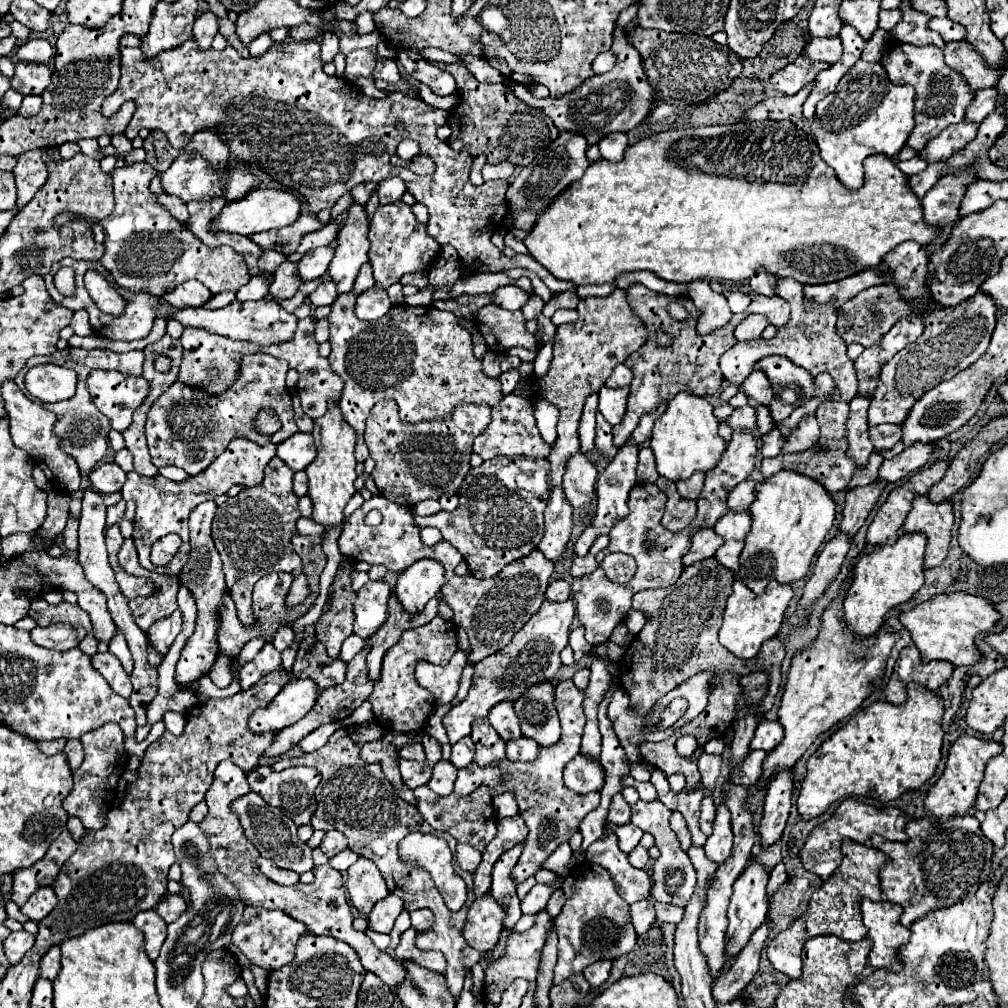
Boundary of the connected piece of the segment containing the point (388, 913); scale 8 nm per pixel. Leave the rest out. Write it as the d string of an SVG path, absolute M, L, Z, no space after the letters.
M388 894L384 900L380 900L380 902L372 908L370 918L368 918L370 930L390 934L390 930L392 930L392 926L394 926L394 920L400 916L402 910L404 910L404 902L402 902L398 896Z

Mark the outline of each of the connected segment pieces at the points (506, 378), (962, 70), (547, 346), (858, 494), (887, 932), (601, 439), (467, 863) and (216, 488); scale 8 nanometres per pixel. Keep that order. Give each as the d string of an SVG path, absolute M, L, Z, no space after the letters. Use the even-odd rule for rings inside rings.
M514 368L514 370L510 370L510 372L504 372L504 374L500 376L500 382L502 382L502 392L504 392L504 396L510 394L510 392L514 392L514 388L516 388L518 382L520 382L520 372L518 372L518 368Z
M964 40L946 42L942 52L946 64L956 70L974 92L996 86L998 78L1002 76L1002 72L992 72L992 68L984 68L984 60L980 60L980 56L976 56L976 52L972 52L972 48L964 44Z
M554 338L544 342L536 360L534 360L534 374L536 376L544 376L544 372L548 372L548 364L552 360L552 342L554 342Z
M872 482L870 486L848 490L844 512L842 512L844 518L838 526L838 530L852 538L862 528L868 512L874 508L882 490L884 490L884 484L876 484L876 482Z
M864 898L860 902L860 910L864 926L868 928L868 938L872 940L868 956L870 966L898 970L902 964L898 962L896 952L910 938L910 930L900 924L900 906L888 900L872 902Z
M596 412L596 444L594 444L594 448L606 460L614 460L614 456L618 454L618 446L614 446L612 426L608 424L608 420L600 412Z
M458 843L456 857L461 869L473 874L482 860L482 853L467 843Z
M232 440L232 444L228 444L228 448L218 456L216 462L212 462L204 472L186 478L184 482L170 482L164 480L162 476L140 476L136 472L128 474L128 480L122 488L122 498L124 500L132 500L136 502L136 518L134 518L134 544L136 544L136 552L138 552L138 560L146 570L154 570L154 572L164 572L166 576L178 576L180 568L186 564L188 552L190 552L190 538L188 538L188 516L190 512L206 502L206 500L214 500L220 494L226 494L232 486L256 486L264 480L264 468L266 464L276 456L276 446L274 444L266 444L266 446L258 446L250 440ZM164 534L178 534L182 538L182 546L178 550L178 554L170 560L170 564L166 566L154 566L150 562L150 546Z

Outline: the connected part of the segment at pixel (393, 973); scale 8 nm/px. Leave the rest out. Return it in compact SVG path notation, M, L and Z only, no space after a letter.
M226 760L216 768L214 782L212 782L210 790L206 792L206 804L210 810L208 810L206 818L200 822L200 828L204 830L204 834L210 840L212 856L214 856L220 872L224 872L228 876L228 880L232 880L236 884L236 888L240 888L240 896L246 906L284 910L292 918L304 922L308 932L318 934L318 936L332 936L332 938L338 938L338 940L350 944L356 950L362 966L366 970L370 970L372 974L380 976L394 990L394 984L400 982L400 976L404 974L404 970L400 968L400 962L390 958L386 952L380 952L364 932L356 932L352 928L354 916L352 916L350 904L344 894L340 872L336 872L330 864L324 864L320 868L314 868L316 880L312 884L294 884L294 886L280 886L280 884L268 880L266 876L262 876L262 872L256 866L256 858L260 854L244 838L240 820L238 820L236 812L232 812L232 800L236 800L248 792L250 792L250 786L246 782L246 776L244 776L244 772L240 772L240 768L236 768L236 764Z

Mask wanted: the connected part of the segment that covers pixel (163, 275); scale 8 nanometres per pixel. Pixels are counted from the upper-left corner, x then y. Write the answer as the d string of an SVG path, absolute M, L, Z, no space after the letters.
M132 164L112 170L116 208L112 216L100 220L106 240L102 266L112 274L114 282L130 292L148 292L156 298L172 292L172 288L186 280L200 280L214 294L224 290L238 290L248 280L248 266L240 254L228 246L208 248L202 244L186 224L172 218L172 214L150 192L148 184L158 172L148 164Z

